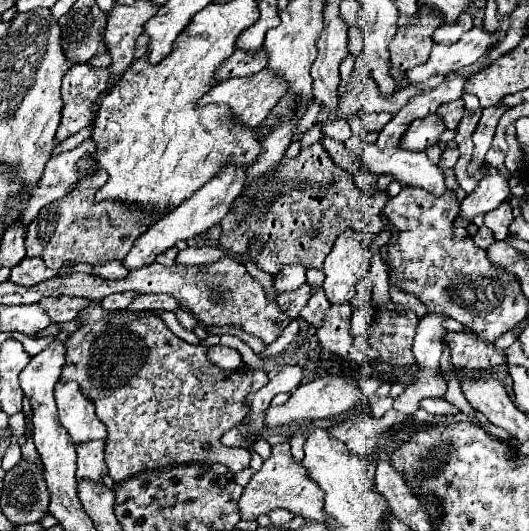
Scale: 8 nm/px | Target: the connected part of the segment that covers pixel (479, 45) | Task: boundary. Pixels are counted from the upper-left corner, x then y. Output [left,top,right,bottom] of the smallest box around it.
[404,26,494,84]

